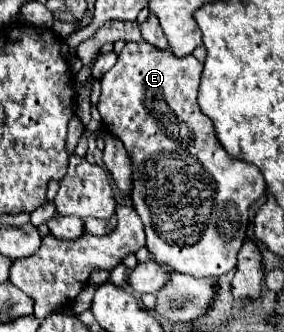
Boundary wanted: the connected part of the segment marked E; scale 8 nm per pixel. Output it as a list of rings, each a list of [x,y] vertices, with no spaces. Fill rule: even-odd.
[[[126,42],[124,50],[118,54],[118,62],[114,64],[114,68],[110,68],[104,76],[102,76],[102,96],[98,102],[98,112],[102,116],[104,126],[108,128],[110,134],[114,134],[116,138],[120,138],[124,142],[124,148],[132,160],[132,204],[136,214],[140,216],[140,220],[144,222],[144,230],[146,230],[146,248],[150,250],[150,256],[156,264],[166,266],[178,274],[188,274],[194,278],[214,278],[214,276],[222,276],[226,272],[230,272],[232,268],[236,268],[236,254],[240,250],[240,246],[244,244],[246,238],[246,228],[248,228],[248,208],[254,200],[258,200],[264,192],[266,192],[266,182],[262,178],[262,172],[254,166],[248,164],[244,160],[232,158],[226,154],[226,150],[222,148],[222,144],[218,142],[216,134],[214,134],[214,124],[208,116],[202,114],[200,106],[198,106],[198,82],[200,82],[200,72],[202,72],[202,64],[194,58],[194,56],[184,56],[178,58],[172,54],[172,50],[160,50],[148,42]]]

